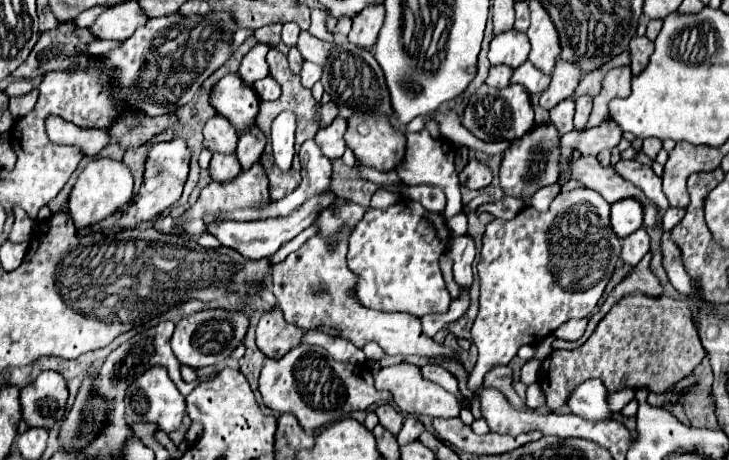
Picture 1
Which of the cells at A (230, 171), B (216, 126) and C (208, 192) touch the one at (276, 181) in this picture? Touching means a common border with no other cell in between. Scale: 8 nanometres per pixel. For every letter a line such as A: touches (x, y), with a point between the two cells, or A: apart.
A: apart
B: apart
C: touches (267, 180)

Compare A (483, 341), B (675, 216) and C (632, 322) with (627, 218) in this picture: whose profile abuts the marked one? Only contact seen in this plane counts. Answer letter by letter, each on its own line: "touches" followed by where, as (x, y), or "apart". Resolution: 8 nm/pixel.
A: touches (610, 226)
B: apart
C: apart

